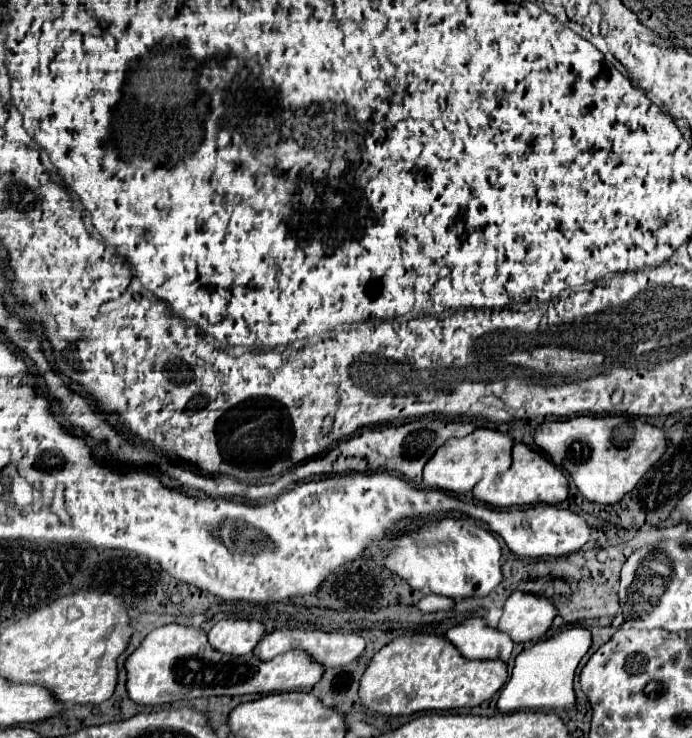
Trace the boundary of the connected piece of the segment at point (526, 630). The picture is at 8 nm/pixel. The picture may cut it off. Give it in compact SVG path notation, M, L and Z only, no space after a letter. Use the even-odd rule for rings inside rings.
M513 593L505 601L503 617L499 619L499 631L507 633L515 643L529 643L541 639L553 619L557 617L557 607L543 595Z

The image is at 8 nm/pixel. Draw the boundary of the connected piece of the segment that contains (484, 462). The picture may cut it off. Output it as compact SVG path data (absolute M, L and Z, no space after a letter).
M475 429L471 435L461 439L449 439L445 445L435 451L435 455L427 461L423 471L423 483L431 489L451 491L451 493L467 493L471 491L487 473L503 473L511 467L511 449L513 441L493 429Z

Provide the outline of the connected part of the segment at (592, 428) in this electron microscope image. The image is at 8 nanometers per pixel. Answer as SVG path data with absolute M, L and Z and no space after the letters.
M607 415L607 417L571 417L537 427L535 443L553 459L553 463L565 469L573 477L579 493L601 505L613 505L631 493L643 475L661 459L667 451L665 433L637 417Z

